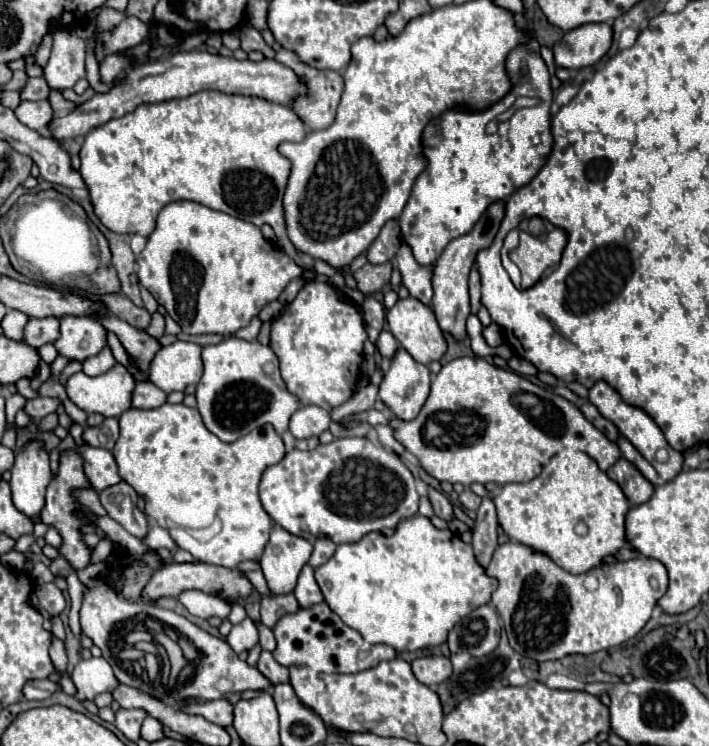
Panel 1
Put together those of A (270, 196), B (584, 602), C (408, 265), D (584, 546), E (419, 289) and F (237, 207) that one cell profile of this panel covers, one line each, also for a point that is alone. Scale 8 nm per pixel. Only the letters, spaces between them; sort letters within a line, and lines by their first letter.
A F
B
C E
D

